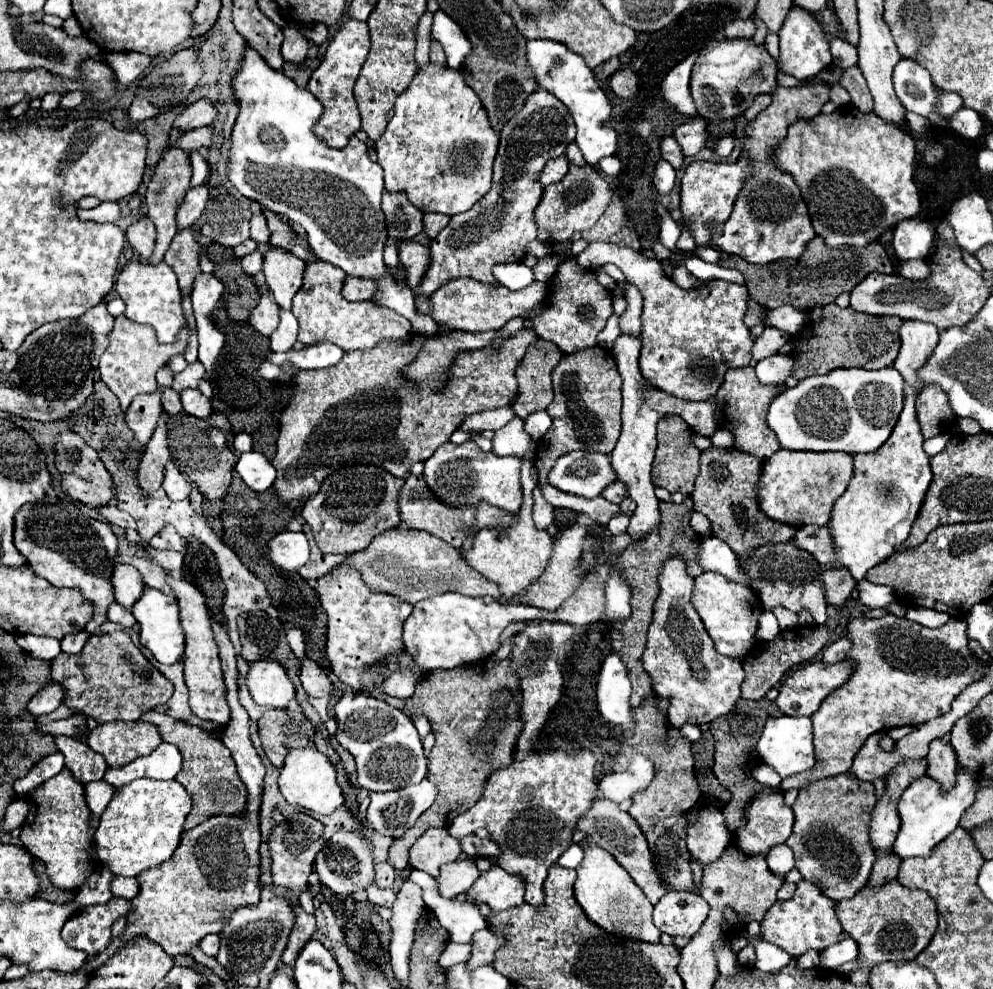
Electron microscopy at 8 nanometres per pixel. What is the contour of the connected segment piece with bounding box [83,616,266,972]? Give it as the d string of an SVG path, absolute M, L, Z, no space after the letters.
M210 616L210 622L212 622L214 638L220 650L224 682L228 688L228 704L232 708L232 718L222 732L222 742L232 752L232 758L238 768L238 776L246 786L246 792L248 792L246 808L242 814L212 816L200 826L186 830L180 838L180 846L176 848L176 854L168 862L162 862L160 866L152 866L152 870L144 870L136 876L140 884L140 892L136 898L130 900L132 912L128 914L126 936L122 940L112 940L106 950L88 959L83 966L83 970L87 972L98 969L112 954L116 954L120 944L124 944L128 938L138 934L148 936L152 942L162 946L164 952L170 956L188 954L190 948L198 944L206 934L220 934L226 920L236 908L252 906L260 902L262 884L258 880L260 878L258 812L262 802L262 784L264 784L266 768L250 742L248 712L238 702L238 692L236 692L238 670L236 670L234 646L228 640L224 626L214 616Z

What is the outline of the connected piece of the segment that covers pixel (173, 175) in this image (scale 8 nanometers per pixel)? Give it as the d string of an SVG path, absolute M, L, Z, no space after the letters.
M168 148L168 152L158 162L156 172L154 172L152 182L148 184L148 192L146 192L148 218L154 222L157 230L155 249L148 259L148 262L151 264L156 265L163 260L172 238L178 232L178 228L176 228L176 208L178 208L178 202L184 198L186 190L190 188L190 176L192 176L192 172L190 172L188 154L184 150L178 150L178 148Z

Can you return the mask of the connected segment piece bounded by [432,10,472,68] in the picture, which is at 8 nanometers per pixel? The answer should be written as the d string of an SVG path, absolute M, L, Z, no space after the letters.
M442 10L434 14L432 38L436 38L444 46L448 58L446 64L450 68L460 68L466 62L468 54L472 52L472 42L468 42L464 28L456 26L456 22L452 22L452 18L448 18L448 14L444 14Z

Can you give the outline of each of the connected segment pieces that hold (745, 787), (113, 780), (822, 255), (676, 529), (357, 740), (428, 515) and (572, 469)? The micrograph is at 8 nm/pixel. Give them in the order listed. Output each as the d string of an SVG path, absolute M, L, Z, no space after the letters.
M740 698L728 714L710 722L710 730L712 730L714 742L716 742L712 772L718 778L718 782L724 788L728 788L732 794L732 800L722 810L730 832L738 830L744 824L744 806L748 804L748 798L752 798L752 794L754 794L752 790L756 786L756 780L752 778L752 770L760 764L760 756L756 752L756 742L758 742L762 728L770 716L780 716L780 710L774 702L770 702L766 698L760 698L760 700Z
M162 742L152 754L144 758L136 758L134 762L122 768L107 769L104 780L115 788L120 788L136 778L152 778L152 780L172 780L182 768L182 756L176 746Z
M814 236L804 254L796 260L776 260L764 266L748 264L744 258L728 254L726 260L720 260L726 268L736 268L744 274L750 298L766 308L778 308L784 304L794 306L800 312L812 312L816 306L824 306L834 302L842 292L850 292L856 284L860 284L868 274L882 272L894 274L894 268L888 260L886 250L878 242L870 242L864 248L840 246L830 248L820 236Z
M686 498L682 504L674 502L660 502L660 526L652 530L650 534L642 536L640 540L634 540L618 560L620 574L624 574L628 586L632 586L632 614L624 622L612 622L610 624L610 640L612 640L612 650L620 654L622 662L628 668L628 676L632 682L632 696L630 696L630 706L638 706L642 698L652 690L650 676L642 668L642 652L646 646L646 630L652 622L652 608L658 598L660 586L658 586L658 576L668 558L680 556L686 562L688 576L696 578L702 574L702 568L696 564L696 550L700 544L700 536L690 528L690 514L692 514L692 500Z
M366 692L344 694L342 700L334 706L338 732L336 740L356 760L358 768L358 786L370 792L400 790L402 786L412 786L426 778L428 758L424 756L422 742L412 720L384 700L378 700Z
M408 474L408 478L404 480L404 486L400 490L400 518L402 518L402 526L406 528L418 528L418 530L426 530L442 540L446 540L450 546L458 548L462 546L462 542L466 540L466 536L470 534L470 530L476 526L476 508L474 506L464 506L464 508L452 508L444 502L440 502L436 496L432 496L432 490L428 490L428 484L424 482L424 476L414 476Z
M568 452L548 472L548 484L554 488L584 498L596 498L616 480L606 454Z

